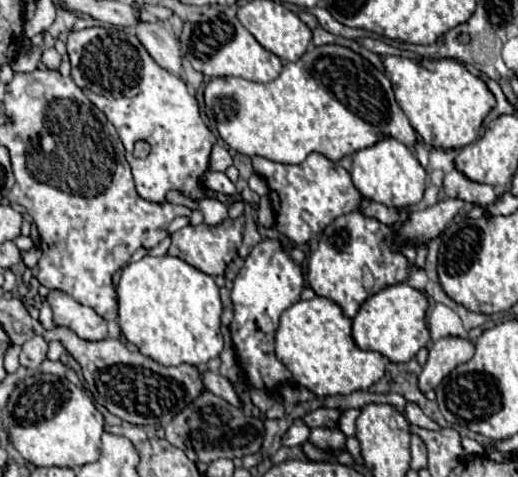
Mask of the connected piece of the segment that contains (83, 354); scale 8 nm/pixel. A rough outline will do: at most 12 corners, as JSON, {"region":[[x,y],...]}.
{"region":[[29,327],[61,341],[95,401],[165,427],[203,391],[195,365],[163,367],[119,339]]}

